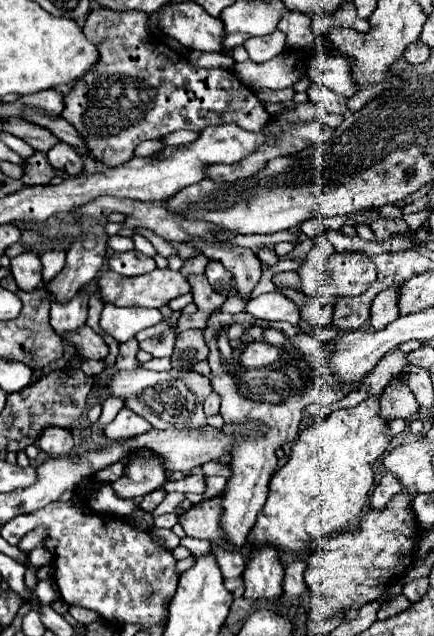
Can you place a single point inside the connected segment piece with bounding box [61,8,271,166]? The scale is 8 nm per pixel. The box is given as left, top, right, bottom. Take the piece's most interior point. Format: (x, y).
(139, 89)

